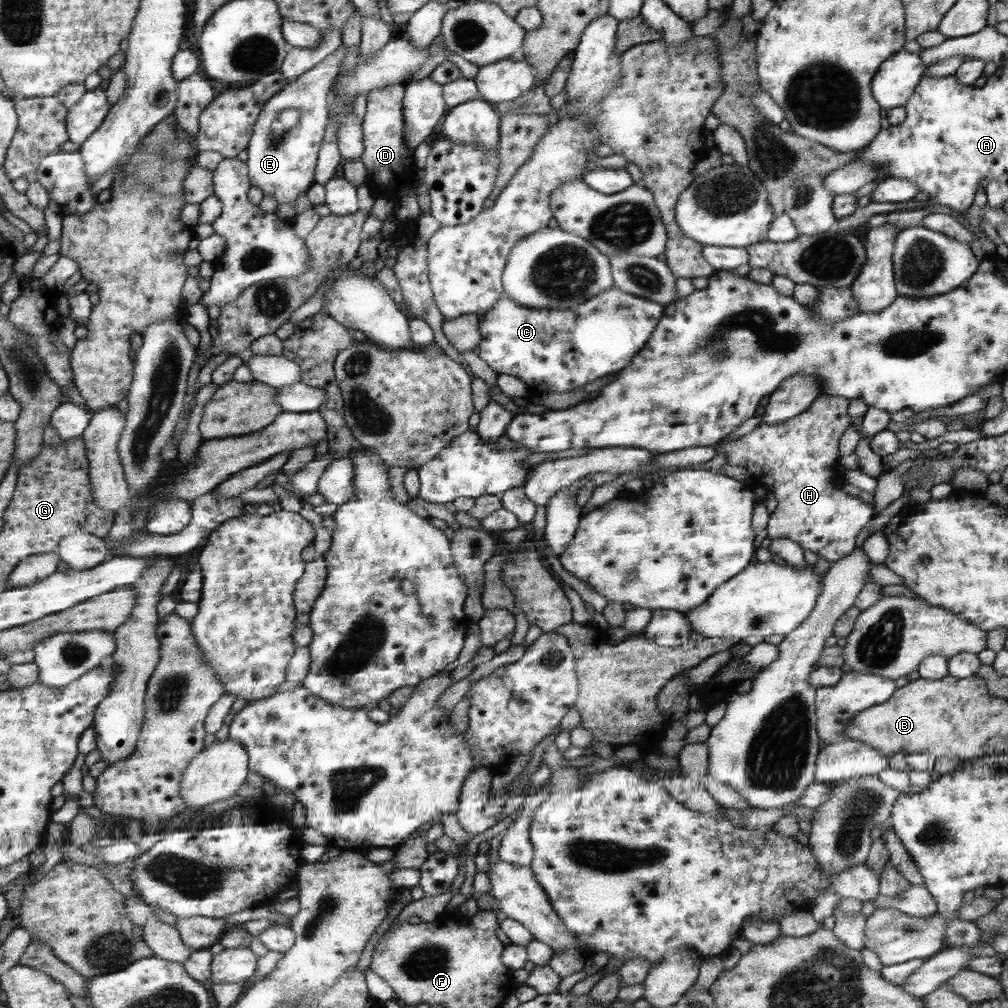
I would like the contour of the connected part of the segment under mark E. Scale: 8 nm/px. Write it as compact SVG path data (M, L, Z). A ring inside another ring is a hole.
M342 44L323 60L309 67L303 74L289 77L281 91L275 93L258 114L258 120L254 124L254 132L251 133L250 141L246 146L246 166L249 168L251 186L261 191L263 197L273 199L276 205L293 203L297 196L306 192L314 184L314 169L318 157L318 150L322 143L324 128L328 125L330 116L331 95L330 92L336 77L339 75L337 68L340 60L345 56L345 47ZM283 110L297 110L299 119L296 125L285 129L277 120L279 112Z

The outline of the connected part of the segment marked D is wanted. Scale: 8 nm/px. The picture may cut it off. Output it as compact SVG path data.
M401 83L394 85L383 85L369 90L366 96L366 109L362 121L362 145L363 150L360 156L360 162L367 171L367 179L364 184L375 197L384 197L388 201L396 204L401 193L413 187L413 181L417 177L417 169L412 164L407 168L408 148L407 142L404 138L404 114L402 101L404 98L404 87Z

